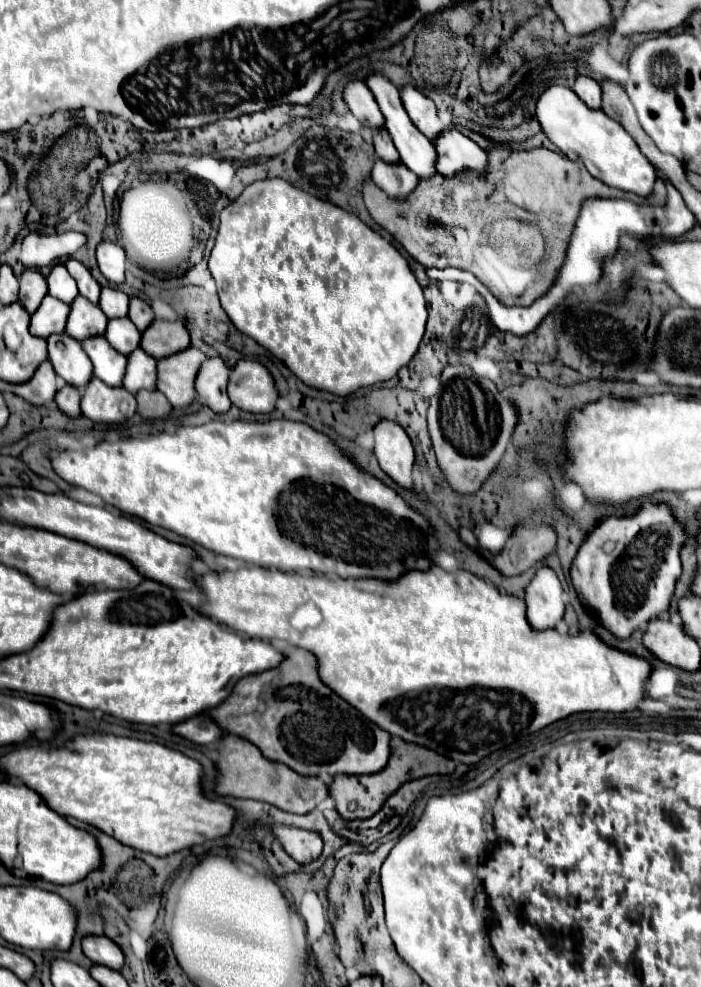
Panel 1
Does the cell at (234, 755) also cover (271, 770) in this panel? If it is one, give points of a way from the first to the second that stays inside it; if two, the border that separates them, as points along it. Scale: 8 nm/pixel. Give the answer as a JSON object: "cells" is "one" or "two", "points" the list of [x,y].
{"cells":"one","points":[[253,765]]}

